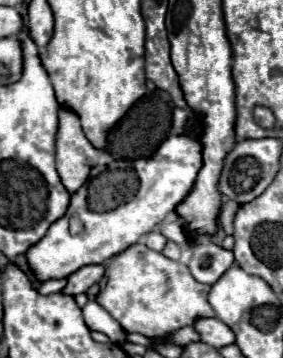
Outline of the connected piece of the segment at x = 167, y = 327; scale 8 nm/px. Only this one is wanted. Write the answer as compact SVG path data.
M134 243L124 253L116 255L106 277L108 285L98 293L96 301L126 333L142 333L160 339L180 327L192 325L198 317L214 317L214 309L206 299L210 287L198 283L186 265L164 257L162 253L154 253L144 243Z

